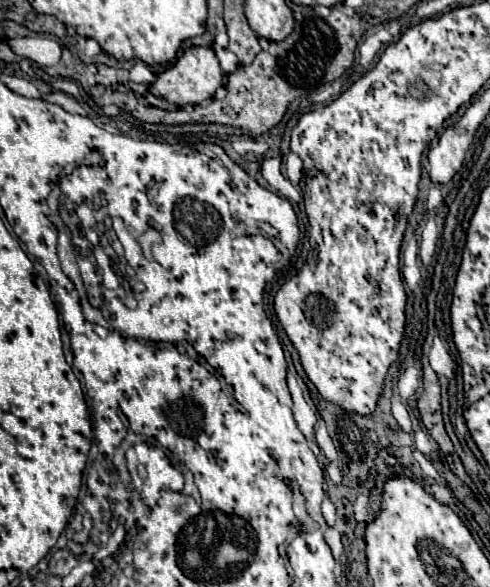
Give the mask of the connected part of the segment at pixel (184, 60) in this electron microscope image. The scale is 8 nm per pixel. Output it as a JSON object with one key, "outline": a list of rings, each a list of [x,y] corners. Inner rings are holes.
{"outline":[[[192,46],[176,60],[176,64],[172,68],[168,68],[166,72],[162,72],[158,76],[158,80],[150,86],[150,94],[154,94],[156,98],[164,98],[176,106],[202,104],[204,100],[212,98],[222,84],[224,84],[224,72],[222,72],[212,48]]]}

